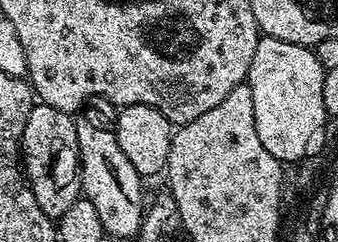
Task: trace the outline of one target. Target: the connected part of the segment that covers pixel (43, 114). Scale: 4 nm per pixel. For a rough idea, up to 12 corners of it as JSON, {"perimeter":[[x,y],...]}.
{"perimeter":[[34,105],[21,160],[35,201],[58,219],[81,192],[74,115]]}

